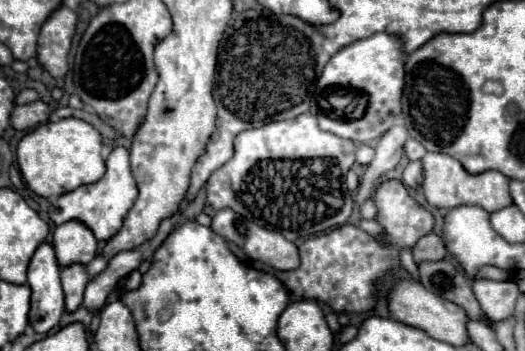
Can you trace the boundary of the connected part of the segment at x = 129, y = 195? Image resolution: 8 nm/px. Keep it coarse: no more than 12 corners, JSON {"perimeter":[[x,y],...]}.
{"perimeter":[[113,147],[107,173],[57,197],[55,225],[85,221],[99,241],[121,229],[137,199],[129,151]]}

